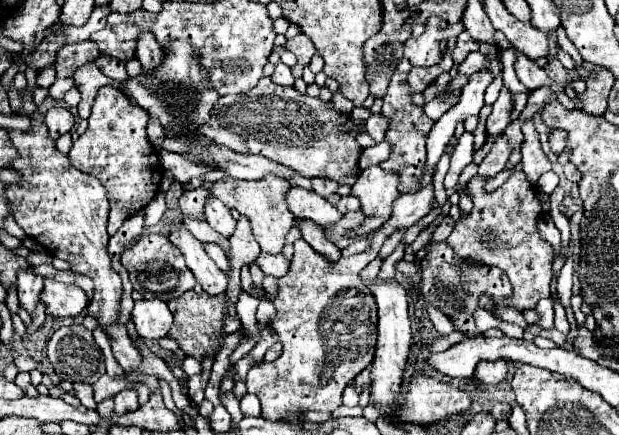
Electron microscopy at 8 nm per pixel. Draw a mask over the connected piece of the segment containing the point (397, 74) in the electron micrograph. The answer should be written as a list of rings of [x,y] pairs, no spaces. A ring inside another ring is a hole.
[[[401,60],[401,64],[397,66],[397,70],[393,72],[391,84],[389,84],[389,92],[383,98],[383,110],[381,114],[389,120],[389,126],[385,130],[385,140],[391,144],[391,156],[389,160],[381,162],[383,170],[395,172],[399,174],[399,190],[401,194],[405,192],[413,192],[419,190],[421,186],[425,186],[425,182],[433,182],[433,174],[425,174],[425,142],[427,142],[427,134],[433,128],[433,120],[423,112],[421,106],[413,104],[413,90],[407,82],[407,74],[411,70],[411,64],[405,60]]]

